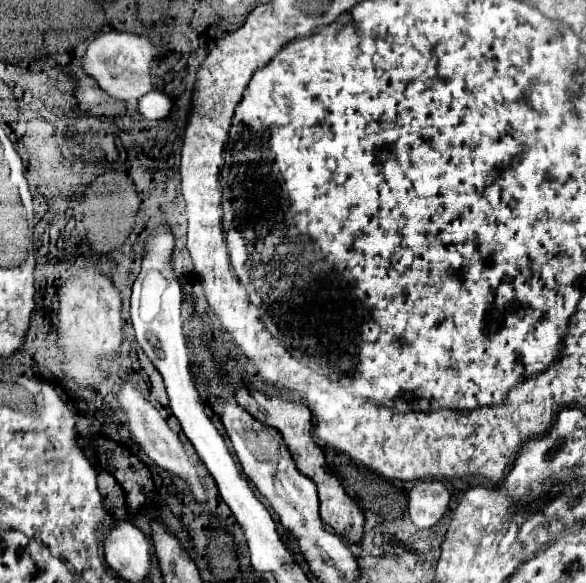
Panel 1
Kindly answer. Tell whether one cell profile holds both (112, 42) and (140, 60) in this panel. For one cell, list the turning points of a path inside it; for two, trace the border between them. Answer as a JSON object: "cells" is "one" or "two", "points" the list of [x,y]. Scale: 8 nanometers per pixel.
{"cells":"one","points":[[127,46]]}

